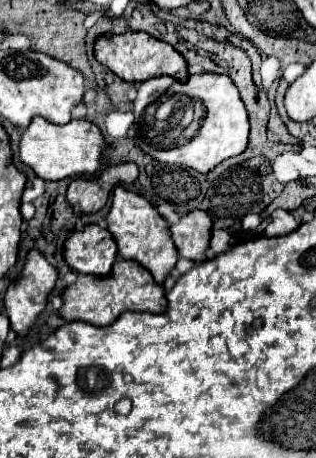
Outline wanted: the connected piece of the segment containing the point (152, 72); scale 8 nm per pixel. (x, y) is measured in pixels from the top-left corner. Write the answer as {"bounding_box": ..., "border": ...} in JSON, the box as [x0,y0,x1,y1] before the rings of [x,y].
{"bounding_box":[95,31,189,83],"border":[[[131,31],[125,35],[113,35],[113,33],[101,35],[95,41],[95,57],[97,61],[107,65],[113,73],[117,73],[121,79],[129,83],[143,83],[147,79],[163,77],[163,75],[175,77],[179,81],[189,79],[187,61],[181,57],[181,53],[177,53],[177,49],[173,49],[169,43],[163,43],[141,31]]]}

